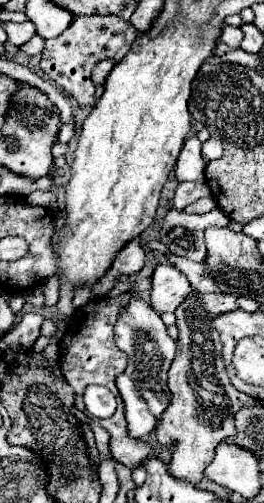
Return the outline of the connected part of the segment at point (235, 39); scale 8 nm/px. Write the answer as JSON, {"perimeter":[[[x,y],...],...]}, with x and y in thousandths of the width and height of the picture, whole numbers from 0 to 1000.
{"perimeter":[[[848,50],[841,66],[826,74],[826,93],[811,93],[811,109],[848,109],[864,101],[886,101],[909,93],[924,66],[909,54],[879,54],[879,50]]]}

